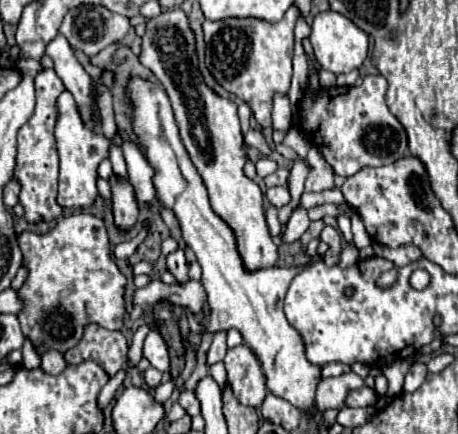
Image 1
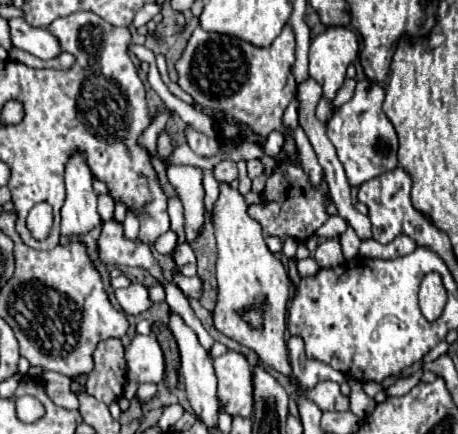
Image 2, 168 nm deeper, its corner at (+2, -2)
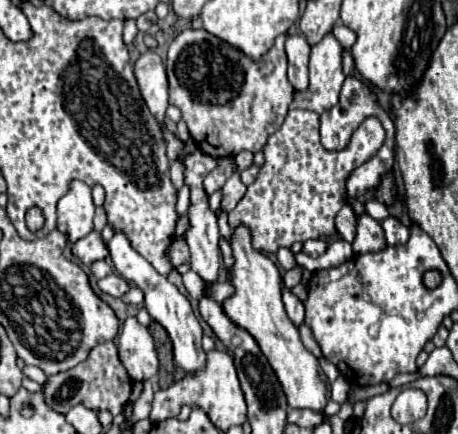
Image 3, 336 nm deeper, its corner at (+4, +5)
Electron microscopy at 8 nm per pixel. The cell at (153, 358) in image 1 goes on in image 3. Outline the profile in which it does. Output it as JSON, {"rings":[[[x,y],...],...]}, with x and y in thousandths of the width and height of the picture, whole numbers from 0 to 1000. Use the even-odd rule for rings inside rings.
{"rings":[[[279,730],[266,744],[258,776],[258,818],[293,878],[328,873],[345,859],[345,818],[332,772],[297,740],[297,730]]]}

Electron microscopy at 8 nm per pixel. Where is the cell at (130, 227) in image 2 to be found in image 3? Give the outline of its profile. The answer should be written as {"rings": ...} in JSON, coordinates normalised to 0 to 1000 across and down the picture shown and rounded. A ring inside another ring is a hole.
{"rings":[[[253,537],[240,560],[236,560],[236,578],[249,606],[249,620],[262,638],[271,638],[275,647],[293,652],[310,675],[314,675],[314,707],[323,712],[323,721],[332,726],[336,740],[345,740],[362,763],[367,776],[380,795],[380,832],[389,846],[402,850],[402,859],[424,859],[445,850],[450,841],[450,813],[441,809],[441,753],[415,707],[415,694],[358,638],[349,634],[301,578],[288,574],[284,555],[271,546],[271,537]]]}

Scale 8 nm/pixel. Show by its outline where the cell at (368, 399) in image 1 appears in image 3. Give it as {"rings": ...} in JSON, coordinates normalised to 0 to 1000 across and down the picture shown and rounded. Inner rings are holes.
{"rings":[[[520,523],[507,537],[502,565],[515,597],[502,647],[515,661],[515,675],[485,698],[493,726],[559,781],[559,790],[568,795],[572,813],[581,818],[590,846],[598,850],[616,887],[629,933],[642,942],[681,942],[690,952],[703,952],[712,929],[721,924],[721,882],[707,855],[699,850],[694,827],[659,795],[646,749],[633,740],[633,730],[620,717],[620,698],[616,698],[620,652],[607,615],[585,588],[563,583],[550,569],[546,532],[537,523]]]}

